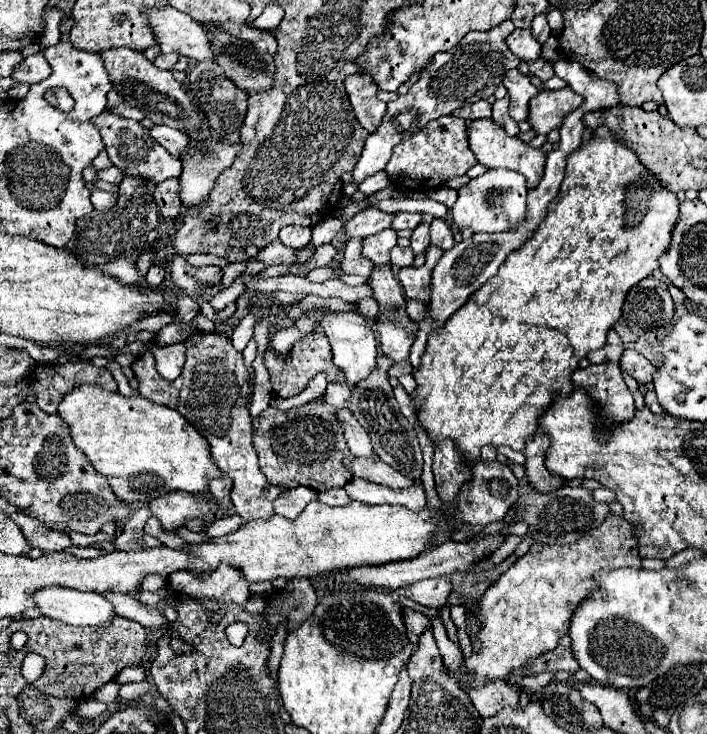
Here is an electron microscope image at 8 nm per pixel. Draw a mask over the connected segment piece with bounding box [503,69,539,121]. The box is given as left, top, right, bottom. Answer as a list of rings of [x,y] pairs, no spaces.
[[[517,69],[507,71],[503,85],[509,91],[511,105],[509,105],[509,115],[515,121],[527,121],[527,111],[529,111],[529,101],[539,93],[539,89],[529,81],[527,75],[519,73]]]

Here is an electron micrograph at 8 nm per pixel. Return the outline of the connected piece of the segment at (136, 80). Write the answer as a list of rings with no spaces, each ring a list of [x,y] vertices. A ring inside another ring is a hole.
[[[107,49],[101,53],[105,67],[109,71],[111,83],[113,87],[119,91],[119,95],[135,109],[143,111],[145,117],[149,117],[153,123],[159,125],[169,125],[175,127],[183,133],[193,133],[199,127],[207,127],[207,119],[203,117],[201,109],[197,109],[193,105],[193,101],[187,95],[187,89],[183,87],[183,83],[175,81],[171,71],[161,71],[157,69],[151,61],[147,61],[143,57],[141,51],[133,51],[133,49]]]

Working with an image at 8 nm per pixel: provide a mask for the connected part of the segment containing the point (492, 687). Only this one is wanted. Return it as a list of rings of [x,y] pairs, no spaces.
[[[489,679],[479,687],[473,687],[467,683],[465,687],[473,705],[483,717],[493,717],[497,715],[499,709],[515,707],[519,703],[519,695],[509,687],[507,681],[501,681],[501,679]]]

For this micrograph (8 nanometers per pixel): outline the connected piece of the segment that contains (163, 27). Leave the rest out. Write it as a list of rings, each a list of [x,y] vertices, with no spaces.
[[[173,7],[149,9],[147,15],[163,53],[175,51],[195,61],[215,61],[211,51],[213,35],[205,25]]]

